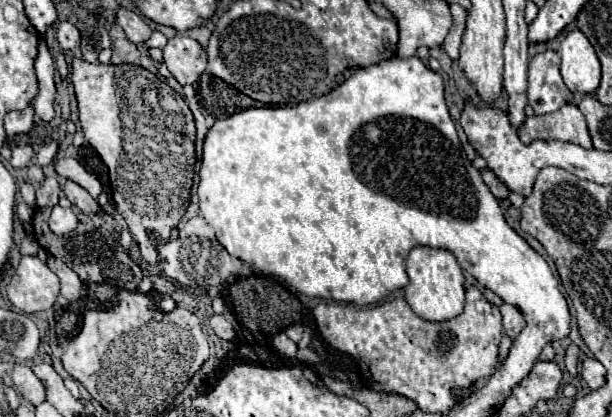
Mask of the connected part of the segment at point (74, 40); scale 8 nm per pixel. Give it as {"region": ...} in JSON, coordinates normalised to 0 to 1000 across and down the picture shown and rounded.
{"region":[[[98,53],[95,58],[95,77],[92,77],[92,91],[101,110],[101,120],[118,120],[131,106],[131,77],[121,58],[114,53]]]}

